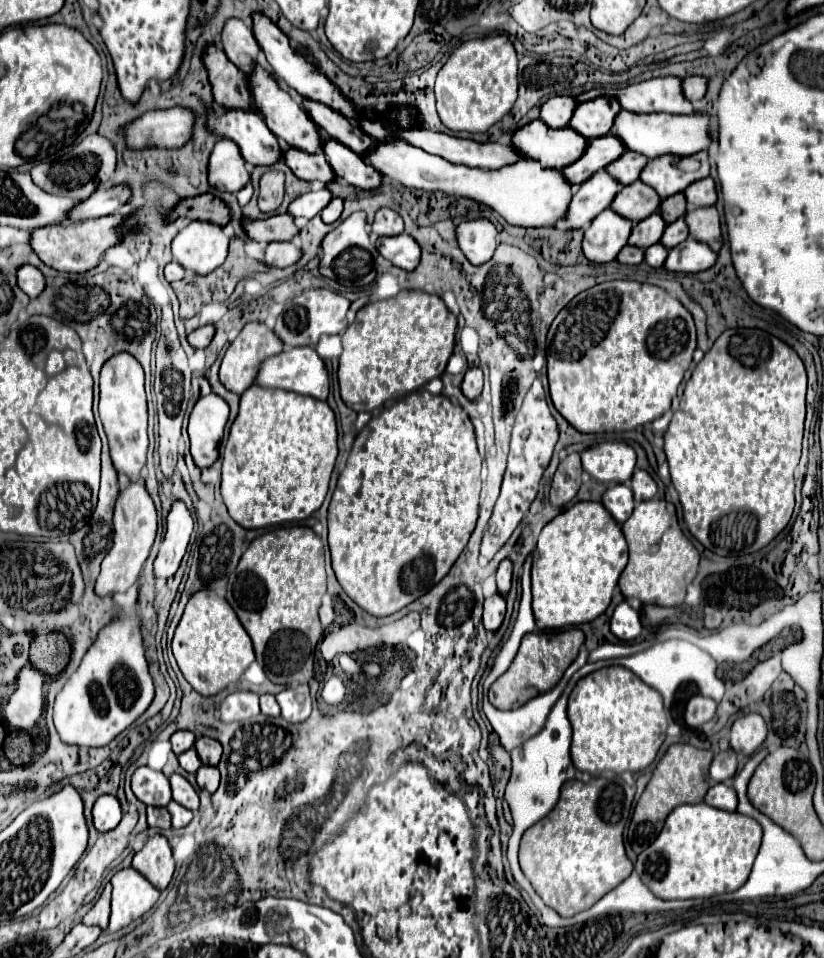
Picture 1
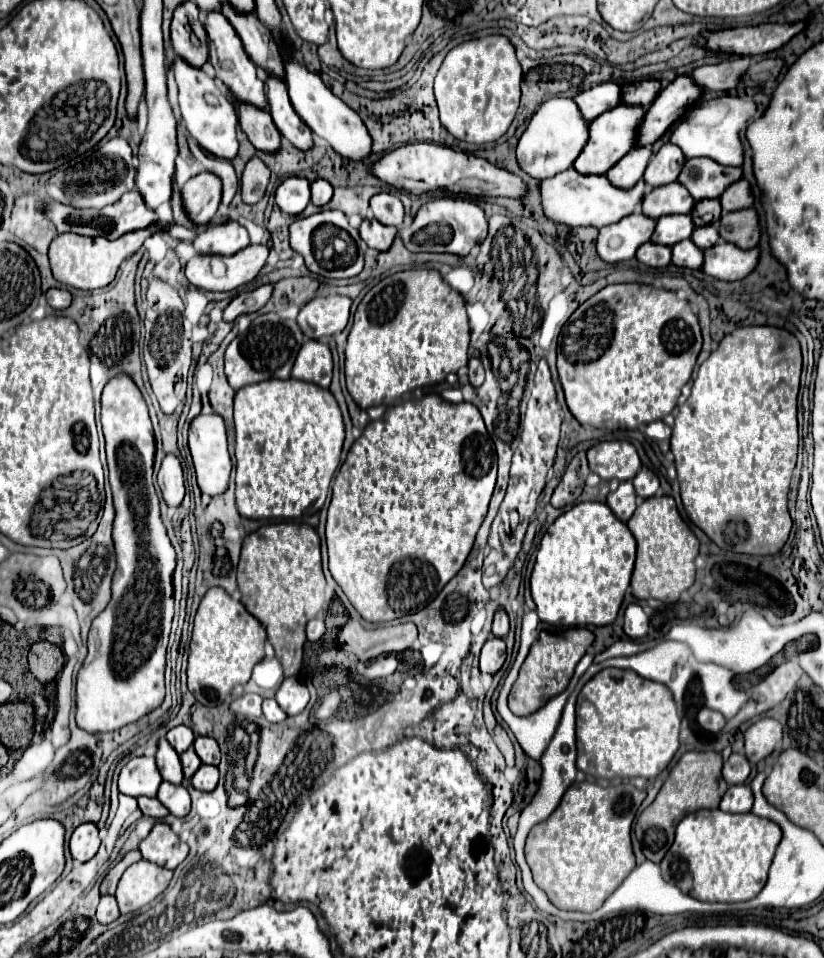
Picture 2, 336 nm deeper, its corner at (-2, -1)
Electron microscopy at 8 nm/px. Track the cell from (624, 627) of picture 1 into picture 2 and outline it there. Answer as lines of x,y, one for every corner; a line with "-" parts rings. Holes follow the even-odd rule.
630,604
624,612
624,632
633,640
647,636
650,628
650,618
638,604

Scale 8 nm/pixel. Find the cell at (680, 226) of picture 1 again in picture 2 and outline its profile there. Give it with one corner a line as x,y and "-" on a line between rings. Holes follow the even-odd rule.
718,224
696,228
694,234
692,234
692,242
696,246
700,246
700,248
712,248
718,240
720,240
720,236
718,236

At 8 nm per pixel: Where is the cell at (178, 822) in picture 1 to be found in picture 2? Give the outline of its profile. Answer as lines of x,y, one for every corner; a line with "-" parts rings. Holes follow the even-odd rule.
162,782
158,796
156,796
174,816
186,816
190,812
190,794
188,790
180,784
170,784
170,782

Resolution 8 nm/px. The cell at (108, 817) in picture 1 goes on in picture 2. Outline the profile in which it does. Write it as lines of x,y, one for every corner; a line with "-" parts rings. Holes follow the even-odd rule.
82,824
74,830
68,850
74,862
86,862
98,852
98,846
100,846
100,838
96,824

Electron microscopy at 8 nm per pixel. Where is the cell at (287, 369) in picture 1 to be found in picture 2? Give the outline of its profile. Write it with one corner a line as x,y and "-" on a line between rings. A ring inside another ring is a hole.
306,340
294,362
292,378
328,388
332,380
332,366
332,352
328,344
320,340

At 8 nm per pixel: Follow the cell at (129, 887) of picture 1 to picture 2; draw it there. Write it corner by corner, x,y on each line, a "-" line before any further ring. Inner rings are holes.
140,860
126,868
120,878
116,900
120,906
120,914
134,912
146,904
150,904
156,896
160,896
172,880
172,870
162,868
158,864

